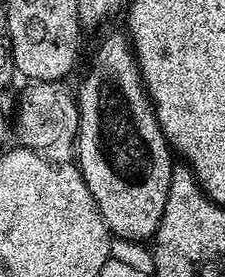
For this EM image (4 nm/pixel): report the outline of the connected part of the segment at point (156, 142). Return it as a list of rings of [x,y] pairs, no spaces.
[[[123,31],[108,32],[97,42],[96,49],[88,60],[88,69],[84,72],[84,81],[80,84],[80,90],[78,88],[78,101],[78,167],[90,194],[96,200],[109,233],[118,240],[151,241],[166,210],[166,194],[170,190],[174,153],[168,139],[162,134],[156,112],[152,109],[152,99],[148,97],[144,80],[140,77],[136,54]]]

